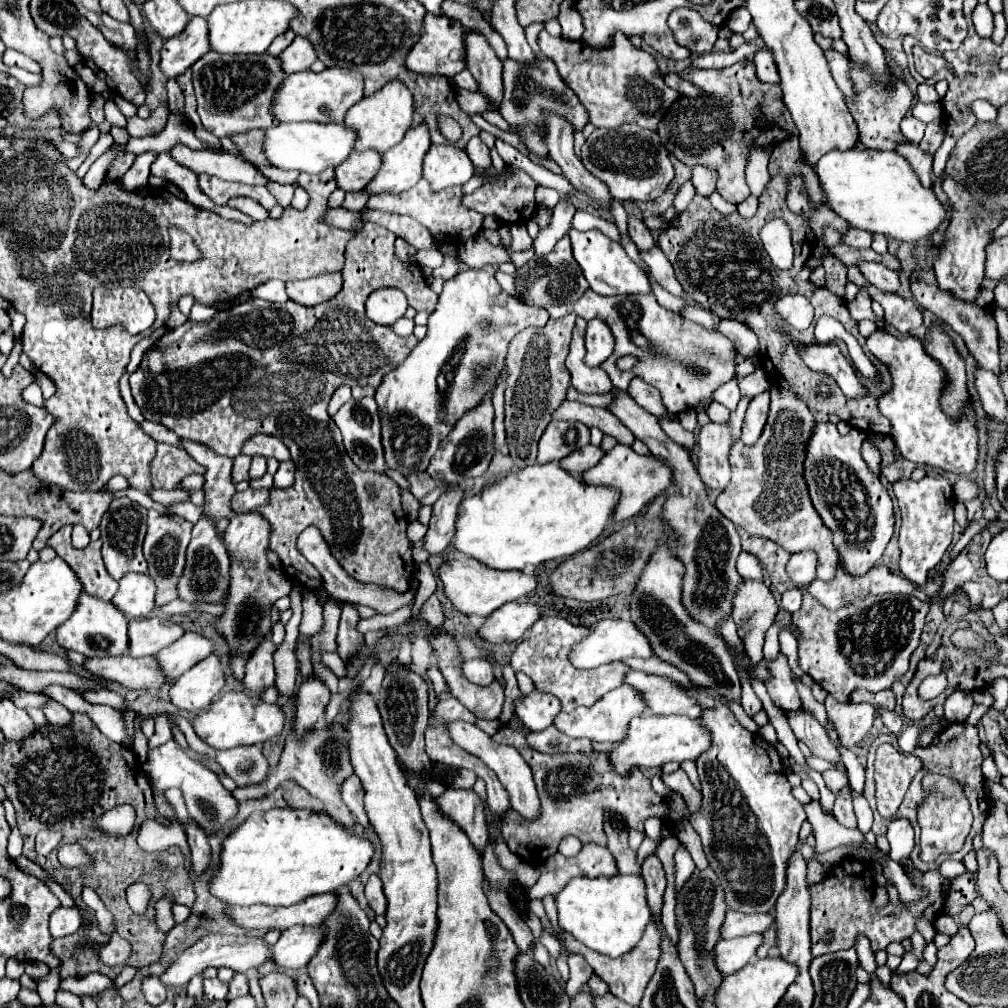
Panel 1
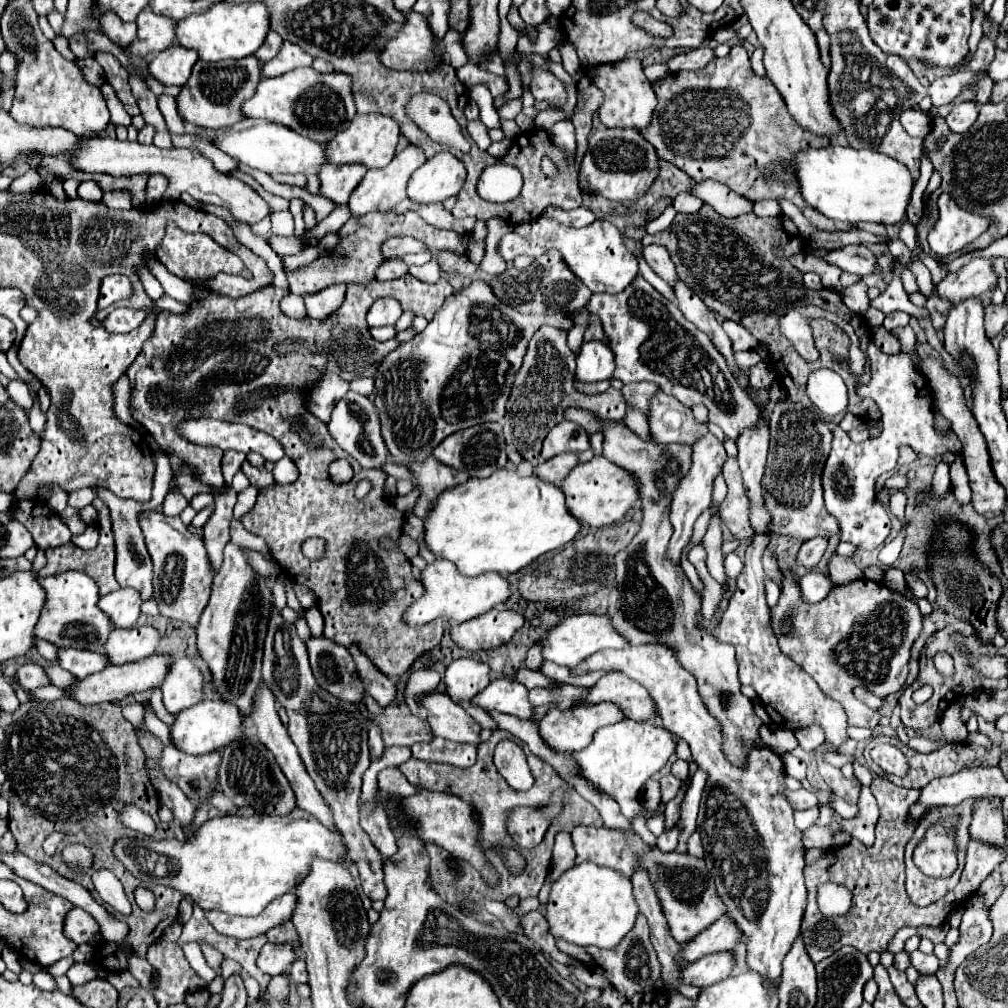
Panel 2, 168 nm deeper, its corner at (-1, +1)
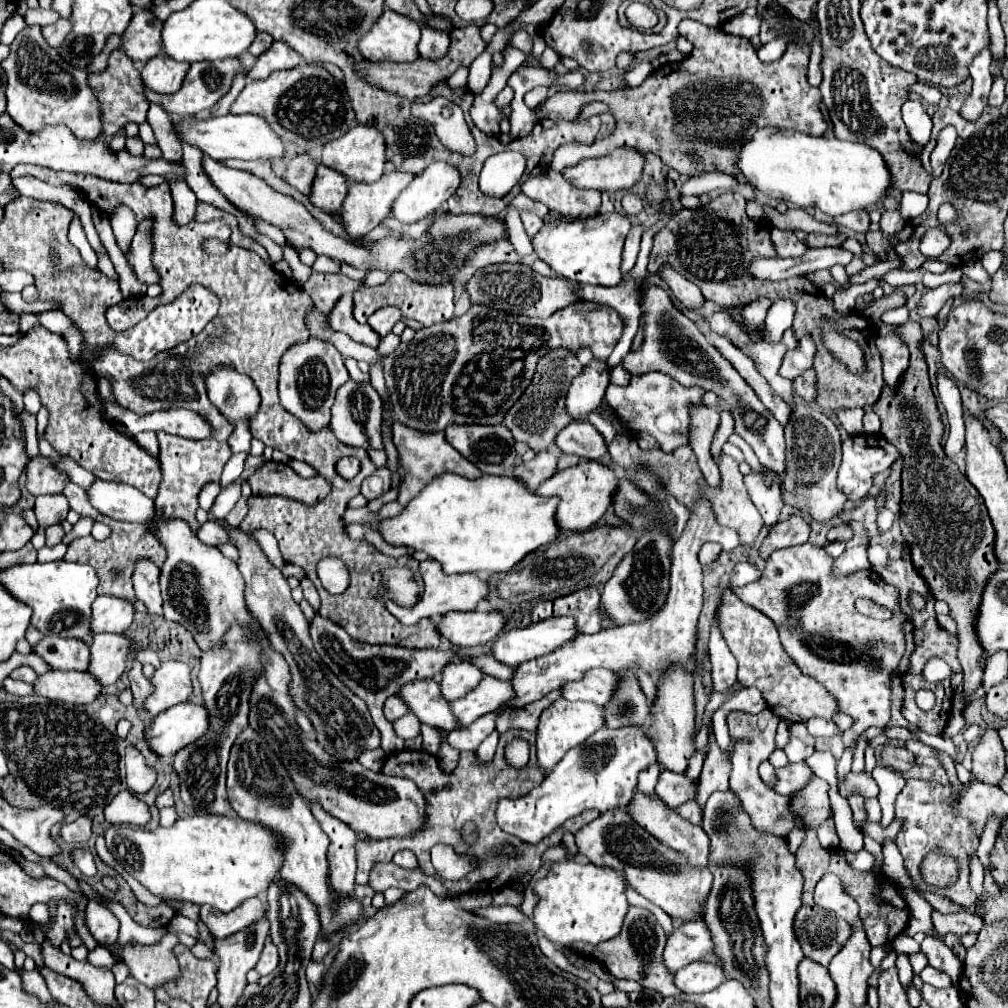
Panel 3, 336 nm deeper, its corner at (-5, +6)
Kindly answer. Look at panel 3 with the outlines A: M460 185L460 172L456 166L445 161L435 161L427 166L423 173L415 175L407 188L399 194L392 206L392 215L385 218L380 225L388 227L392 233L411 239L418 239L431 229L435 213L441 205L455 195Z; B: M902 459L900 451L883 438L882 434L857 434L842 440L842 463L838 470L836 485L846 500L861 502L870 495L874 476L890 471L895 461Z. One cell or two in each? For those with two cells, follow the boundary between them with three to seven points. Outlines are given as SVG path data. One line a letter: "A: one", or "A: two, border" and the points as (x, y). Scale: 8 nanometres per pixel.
A: two, border (434, 214), (430, 213), (410, 223), (403, 223), (391, 216)
B: one

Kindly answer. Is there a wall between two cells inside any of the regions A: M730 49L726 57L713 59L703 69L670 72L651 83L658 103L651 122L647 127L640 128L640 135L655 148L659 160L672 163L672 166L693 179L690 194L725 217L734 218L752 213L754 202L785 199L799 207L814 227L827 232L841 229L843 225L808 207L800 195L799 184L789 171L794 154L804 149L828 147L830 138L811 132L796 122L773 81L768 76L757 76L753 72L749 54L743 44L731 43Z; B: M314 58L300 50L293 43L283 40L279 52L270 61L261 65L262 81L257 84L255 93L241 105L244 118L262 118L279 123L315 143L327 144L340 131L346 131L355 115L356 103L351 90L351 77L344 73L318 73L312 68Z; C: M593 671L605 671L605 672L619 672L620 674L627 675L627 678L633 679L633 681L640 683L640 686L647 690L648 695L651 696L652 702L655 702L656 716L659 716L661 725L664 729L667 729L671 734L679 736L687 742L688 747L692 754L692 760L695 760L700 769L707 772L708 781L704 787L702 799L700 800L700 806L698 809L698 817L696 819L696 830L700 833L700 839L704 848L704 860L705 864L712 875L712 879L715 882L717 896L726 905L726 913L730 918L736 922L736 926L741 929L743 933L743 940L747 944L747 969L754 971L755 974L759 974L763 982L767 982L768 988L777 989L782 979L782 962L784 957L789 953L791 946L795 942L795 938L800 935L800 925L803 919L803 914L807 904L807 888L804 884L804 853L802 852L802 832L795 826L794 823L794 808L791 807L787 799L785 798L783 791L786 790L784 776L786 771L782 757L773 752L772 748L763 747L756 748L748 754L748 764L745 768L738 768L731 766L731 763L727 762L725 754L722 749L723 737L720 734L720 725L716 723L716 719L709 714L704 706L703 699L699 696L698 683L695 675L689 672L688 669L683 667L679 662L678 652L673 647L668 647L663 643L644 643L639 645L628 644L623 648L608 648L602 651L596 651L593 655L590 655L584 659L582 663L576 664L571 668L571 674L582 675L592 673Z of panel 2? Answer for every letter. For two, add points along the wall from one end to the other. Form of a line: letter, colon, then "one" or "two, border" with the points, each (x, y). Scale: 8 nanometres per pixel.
A: two, border (694, 182), (714, 179), (726, 184), (732, 190), (753, 202)
B: two, border (311, 66), (298, 66), (282, 74), (262, 79)
C: one

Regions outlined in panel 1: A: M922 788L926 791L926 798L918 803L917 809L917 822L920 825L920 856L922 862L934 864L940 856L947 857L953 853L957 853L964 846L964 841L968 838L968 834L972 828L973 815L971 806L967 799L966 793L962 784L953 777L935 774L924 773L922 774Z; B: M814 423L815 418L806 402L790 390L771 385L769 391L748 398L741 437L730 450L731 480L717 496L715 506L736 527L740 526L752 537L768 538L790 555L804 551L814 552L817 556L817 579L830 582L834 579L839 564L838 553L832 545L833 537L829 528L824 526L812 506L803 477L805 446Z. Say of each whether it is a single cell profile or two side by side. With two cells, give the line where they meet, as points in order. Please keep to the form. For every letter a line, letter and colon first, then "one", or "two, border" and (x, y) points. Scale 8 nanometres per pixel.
A: one
B: two, border (769, 391), (768, 412), (760, 435), (755, 442), (750, 444), (739, 441)

